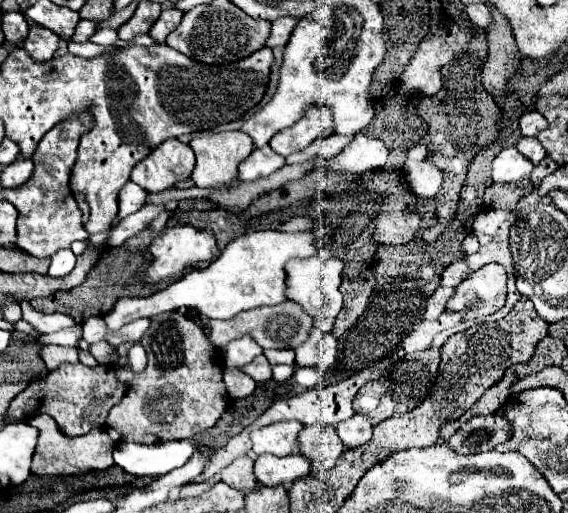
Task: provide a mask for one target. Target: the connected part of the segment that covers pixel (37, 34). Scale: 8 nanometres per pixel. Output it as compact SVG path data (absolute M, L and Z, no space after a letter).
M32 25L30 31L28 31L28 37L24 41L24 49L38 63L50 61L56 53L58 45L60 45L60 37L54 31L42 27L42 25Z

